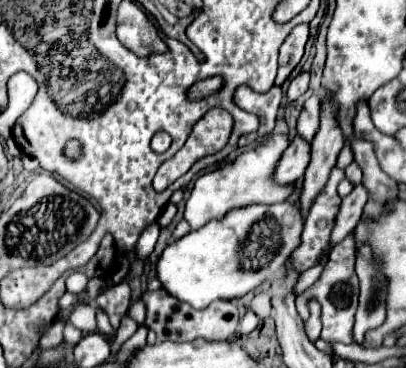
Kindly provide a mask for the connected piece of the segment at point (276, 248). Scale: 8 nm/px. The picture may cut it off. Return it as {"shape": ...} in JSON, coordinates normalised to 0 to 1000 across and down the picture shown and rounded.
{"shape":[[[712,549],[584,565],[549,598],[525,598],[421,658],[387,707],[387,761],[436,815],[485,842],[510,837],[530,815],[594,810],[667,761],[712,707],[741,658],[746,603],[736,565]]]}

